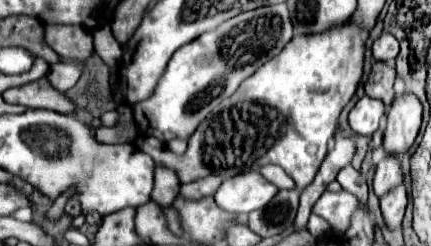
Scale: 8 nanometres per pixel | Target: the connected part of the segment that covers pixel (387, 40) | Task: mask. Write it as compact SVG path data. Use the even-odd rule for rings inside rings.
M383 32L375 42L373 42L373 56L379 60L395 60L399 54L399 42L393 34Z

